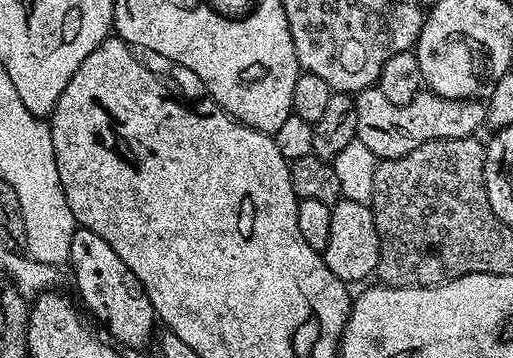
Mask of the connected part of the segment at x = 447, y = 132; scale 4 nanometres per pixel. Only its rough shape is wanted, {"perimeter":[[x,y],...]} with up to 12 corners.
{"perimeter":[[375,86],[353,99],[356,139],[379,161],[429,140],[475,135],[478,98],[419,90],[393,104]]}

